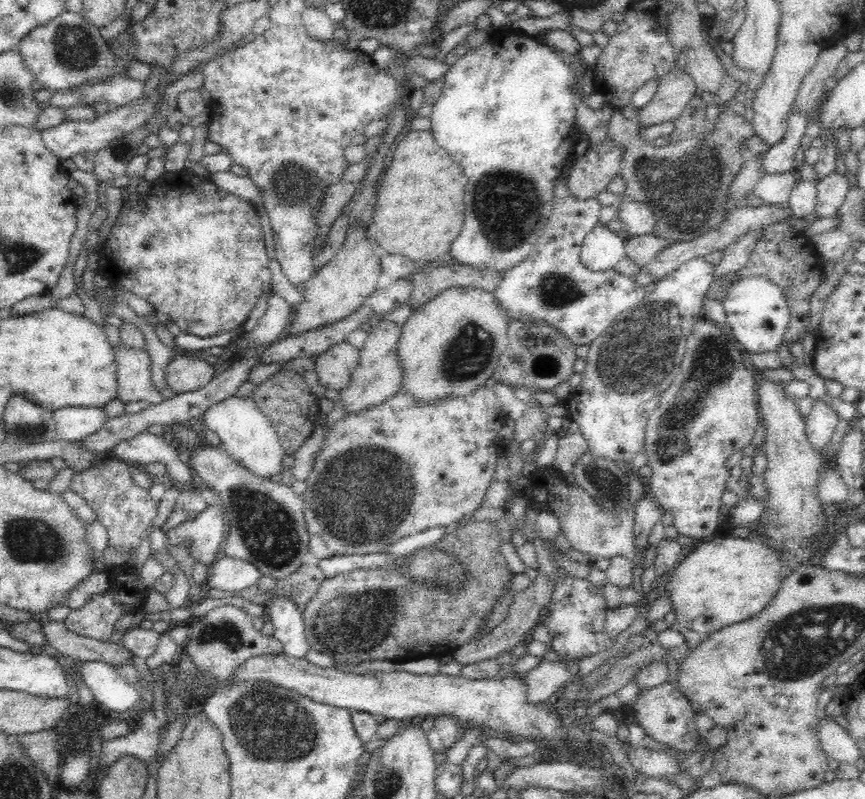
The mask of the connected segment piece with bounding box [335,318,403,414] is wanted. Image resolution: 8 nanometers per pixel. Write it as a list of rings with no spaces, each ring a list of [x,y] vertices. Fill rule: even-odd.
[[[380,319],[377,326],[369,332],[364,346],[359,352],[360,360],[358,366],[351,374],[347,387],[339,390],[340,395],[336,404],[344,406],[348,413],[360,413],[365,408],[376,406],[384,402],[388,397],[394,396],[400,390],[403,381],[403,368],[397,353],[401,325],[388,319]]]

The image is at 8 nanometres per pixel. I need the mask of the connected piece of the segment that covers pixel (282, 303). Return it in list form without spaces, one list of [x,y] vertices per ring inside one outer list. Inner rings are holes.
[[[272,295],[269,298],[266,312],[258,321],[255,328],[249,332],[249,336],[260,344],[270,344],[282,334],[291,321],[293,307],[279,295]]]

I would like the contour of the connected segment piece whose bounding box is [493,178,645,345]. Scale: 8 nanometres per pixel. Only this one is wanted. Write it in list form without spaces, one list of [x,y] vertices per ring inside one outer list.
[[[561,178],[555,183],[554,210],[534,250],[520,264],[502,273],[493,293],[510,320],[519,318],[545,322],[550,326],[553,324],[574,344],[589,344],[597,336],[606,335],[612,323],[624,321],[628,313],[637,309],[645,297],[644,287],[634,283],[632,277],[624,277],[614,269],[589,271],[580,263],[583,240],[600,223],[603,205],[596,196],[586,200],[572,197]]]

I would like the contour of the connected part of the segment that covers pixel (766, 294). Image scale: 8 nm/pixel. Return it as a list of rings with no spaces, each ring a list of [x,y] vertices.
[[[744,277],[733,282],[727,287],[727,296],[721,303],[723,311],[727,314],[729,331],[735,343],[742,350],[758,354],[758,352],[770,352],[776,350],[778,344],[782,344],[782,334],[788,326],[788,303],[780,291],[780,287],[768,281],[766,277]]]

